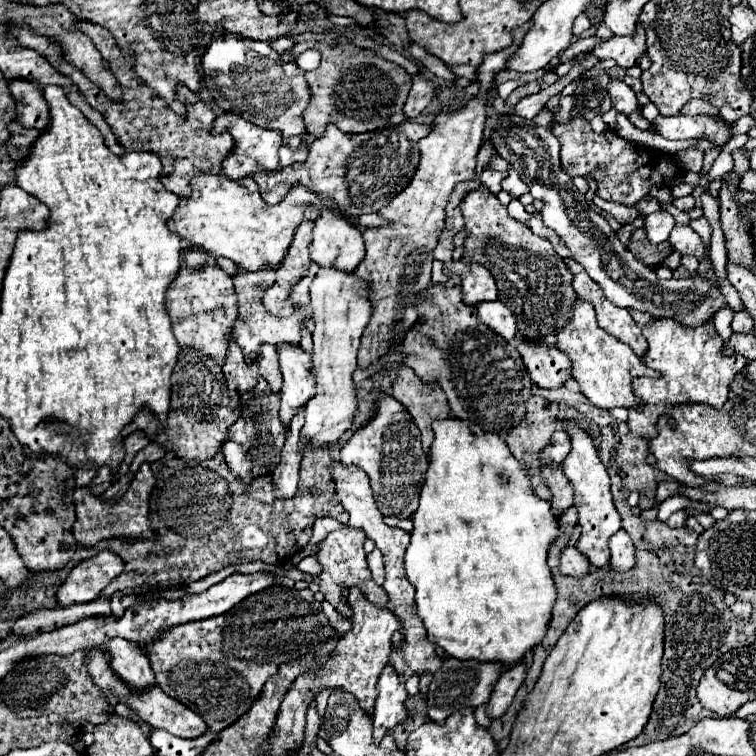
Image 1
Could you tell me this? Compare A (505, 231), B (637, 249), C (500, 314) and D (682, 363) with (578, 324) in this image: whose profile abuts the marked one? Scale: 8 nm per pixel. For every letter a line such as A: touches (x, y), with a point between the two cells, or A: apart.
A: touches (568, 321)
B: apart
C: apart
D: touches (640, 377)

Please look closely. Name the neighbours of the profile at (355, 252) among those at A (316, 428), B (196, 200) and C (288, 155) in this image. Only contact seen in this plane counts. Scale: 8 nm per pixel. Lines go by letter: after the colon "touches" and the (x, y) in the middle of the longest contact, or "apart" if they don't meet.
A: touches (336, 269)
B: touches (331, 211)
C: apart

